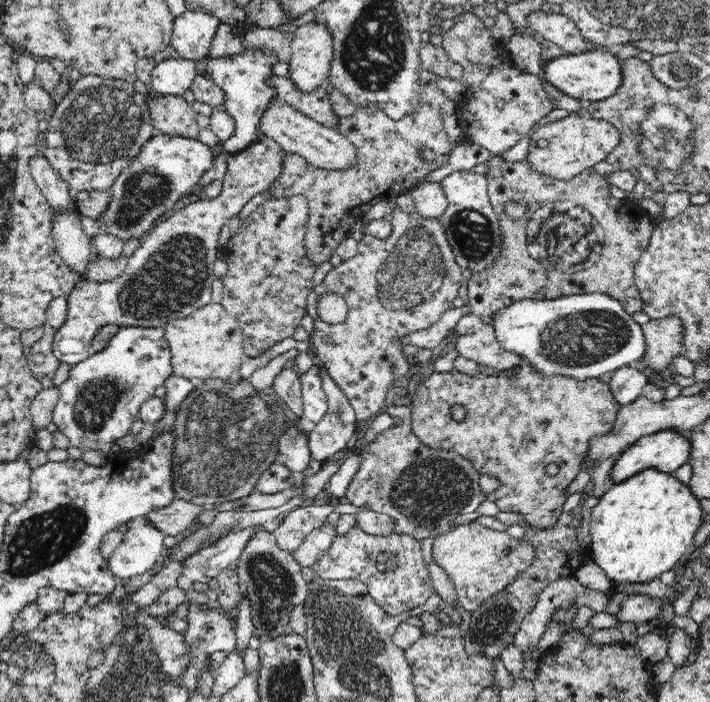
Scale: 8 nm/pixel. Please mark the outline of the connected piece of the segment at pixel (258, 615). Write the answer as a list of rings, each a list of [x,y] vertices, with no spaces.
[[[264,530],[264,532],[258,532],[258,534],[254,534],[254,536],[252,536],[252,540],[248,542],[246,548],[242,551],[242,556],[239,556],[239,559],[236,561],[236,569],[239,578],[239,583],[244,589],[245,597],[248,598],[250,602],[250,607],[252,609],[251,620],[254,625],[254,634],[256,634],[256,636],[258,636],[262,640],[275,639],[278,638],[279,636],[290,634],[290,632],[286,633],[286,627],[289,625],[290,614],[293,612],[293,609],[296,608],[296,606],[305,604],[305,600],[307,599],[308,596],[308,585],[310,585],[306,583],[306,581],[304,581],[304,578],[302,577],[301,573],[301,566],[298,564],[298,562],[296,562],[296,559],[293,557],[293,553],[282,550],[277,545],[276,538],[273,536],[273,534]]]

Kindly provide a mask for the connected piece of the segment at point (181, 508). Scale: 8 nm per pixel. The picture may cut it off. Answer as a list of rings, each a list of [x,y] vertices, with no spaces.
[[[174,498],[169,506],[152,509],[144,518],[166,536],[174,537],[190,528],[202,510],[196,504]]]

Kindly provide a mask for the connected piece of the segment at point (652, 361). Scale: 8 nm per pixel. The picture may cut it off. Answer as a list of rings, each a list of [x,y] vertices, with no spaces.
[[[678,317],[650,319],[641,326],[646,341],[646,350],[639,363],[639,369],[650,372],[664,372],[673,364],[674,358],[682,355],[682,321]]]

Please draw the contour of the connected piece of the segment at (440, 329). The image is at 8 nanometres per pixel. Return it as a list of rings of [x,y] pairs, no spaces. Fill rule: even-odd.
[[[452,307],[446,310],[440,318],[424,330],[417,330],[406,335],[401,344],[414,344],[420,348],[430,348],[437,351],[437,347],[441,342],[456,328],[458,320],[464,316],[461,308]]]

